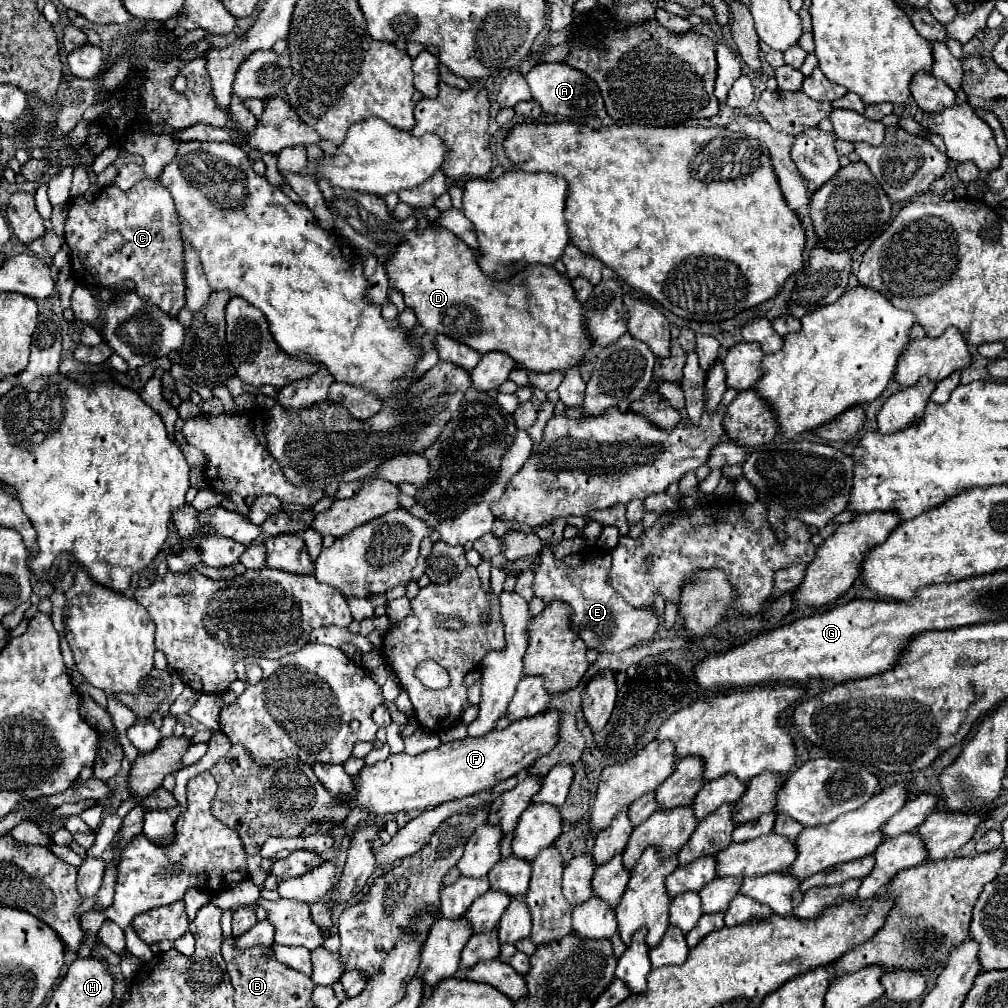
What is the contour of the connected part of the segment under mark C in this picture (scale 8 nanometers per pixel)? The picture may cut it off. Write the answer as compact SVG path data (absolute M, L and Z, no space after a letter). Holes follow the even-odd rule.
M139 181L129 191L107 185L97 193L93 203L87 203L83 197L71 199L65 221L65 241L71 249L71 269L77 283L87 287L107 287L113 293L113 301L119 301L127 291L135 291L143 301L151 301L151 305L157 305L169 317L177 319L185 305L183 243L173 199L159 181ZM127 281L133 281L135 289L125 287Z

